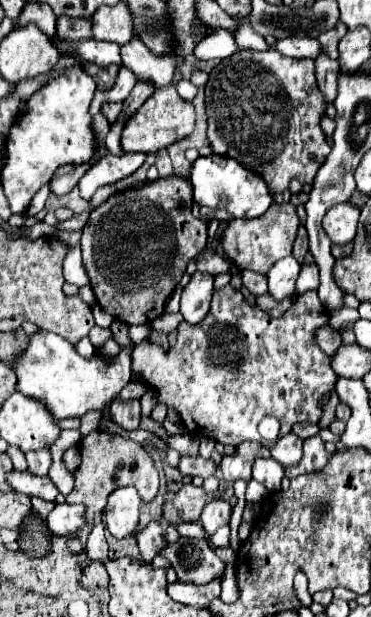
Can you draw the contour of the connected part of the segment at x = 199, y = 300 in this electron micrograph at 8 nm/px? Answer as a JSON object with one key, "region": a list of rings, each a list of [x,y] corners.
{"region":[[[193,272],[181,296],[181,314],[189,324],[199,324],[211,306],[215,276],[205,272]]]}

